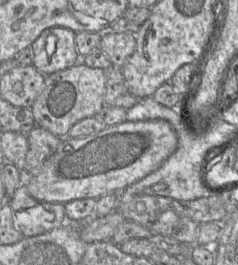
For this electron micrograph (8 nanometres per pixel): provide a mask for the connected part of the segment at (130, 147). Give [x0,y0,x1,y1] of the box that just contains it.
[20,120,178,204]

